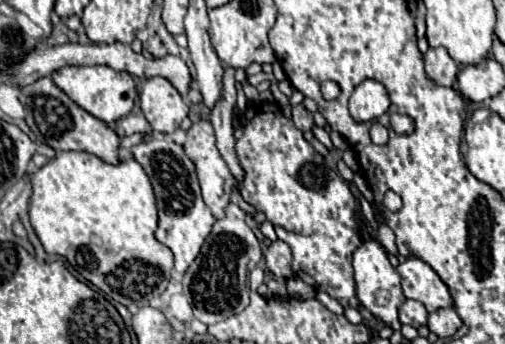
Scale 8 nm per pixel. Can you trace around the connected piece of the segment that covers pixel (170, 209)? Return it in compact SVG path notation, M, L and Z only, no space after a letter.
M153 138L153 142L137 144L131 148L131 154L143 166L155 190L157 208L159 208L159 228L155 236L159 242L171 248L175 256L175 270L183 274L199 254L199 248L209 236L215 218L211 210L207 210L207 204L201 198L199 182L195 178L195 164L187 158L183 146L175 142L159 142L159 140L163 138Z

